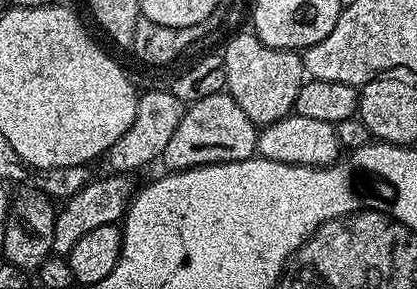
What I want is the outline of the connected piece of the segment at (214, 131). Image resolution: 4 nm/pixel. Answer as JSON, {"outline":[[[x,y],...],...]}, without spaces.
{"outline":[[[227,91],[210,94],[210,98],[195,100],[185,107],[178,130],[174,130],[174,134],[170,134],[170,142],[166,142],[162,163],[168,172],[181,172],[207,164],[250,160],[257,155],[257,135],[257,125],[246,118],[242,106],[238,106],[238,102],[234,102]]]}

